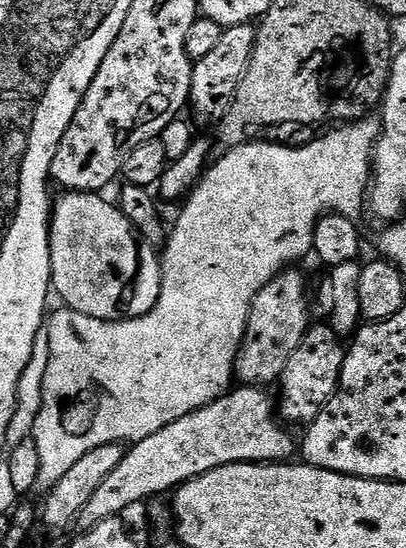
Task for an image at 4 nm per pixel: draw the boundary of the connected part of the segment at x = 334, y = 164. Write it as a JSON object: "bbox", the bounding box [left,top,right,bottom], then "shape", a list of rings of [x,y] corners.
{"bbox":[33,118,381,490],"shape":[[[368,118],[365,120],[357,120],[354,122],[344,123],[342,126],[335,126],[332,132],[324,131],[318,138],[309,141],[302,146],[288,146],[286,144],[268,144],[266,142],[256,142],[254,144],[242,144],[237,146],[233,150],[229,150],[225,155],[218,157],[204,171],[202,180],[195,185],[195,191],[187,197],[185,203],[182,205],[183,213],[179,216],[179,221],[175,224],[175,229],[170,229],[168,238],[166,240],[165,252],[167,257],[163,260],[163,281],[159,284],[159,297],[155,300],[155,305],[152,306],[151,312],[147,312],[144,316],[139,316],[136,320],[123,320],[119,318],[116,320],[102,320],[101,318],[89,318],[85,314],[77,314],[71,308],[66,306],[60,307],[60,312],[52,311],[49,316],[49,323],[46,325],[45,331],[49,338],[49,366],[45,366],[45,386],[43,387],[43,393],[41,394],[41,414],[37,414],[37,422],[35,423],[35,430],[33,433],[33,439],[37,442],[37,454],[41,454],[41,470],[37,474],[37,485],[40,489],[49,490],[57,482],[61,482],[61,474],[65,474],[71,469],[78,460],[85,454],[89,454],[89,450],[97,450],[97,446],[105,446],[106,444],[122,444],[130,446],[137,440],[144,440],[149,438],[149,434],[157,434],[157,430],[163,429],[165,426],[169,426],[169,422],[177,422],[177,418],[185,418],[185,414],[189,414],[193,410],[197,410],[201,406],[205,406],[209,402],[213,402],[219,396],[222,396],[224,392],[228,391],[232,387],[233,377],[235,374],[235,359],[239,353],[239,347],[243,341],[243,335],[245,334],[245,326],[247,325],[247,319],[249,318],[249,310],[251,309],[251,303],[253,298],[265,287],[265,285],[274,278],[276,274],[282,272],[284,268],[292,267],[303,255],[310,253],[313,249],[313,234],[315,233],[315,227],[317,222],[328,212],[336,212],[342,216],[350,216],[352,218],[358,217],[358,212],[365,208],[365,197],[369,192],[369,185],[371,183],[371,177],[373,175],[373,153],[375,150],[375,142],[379,138],[381,131],[381,124],[378,119]]]}

